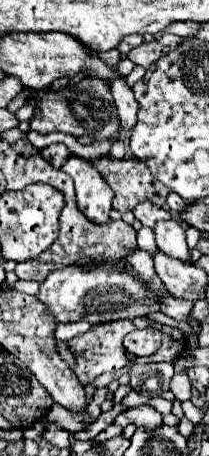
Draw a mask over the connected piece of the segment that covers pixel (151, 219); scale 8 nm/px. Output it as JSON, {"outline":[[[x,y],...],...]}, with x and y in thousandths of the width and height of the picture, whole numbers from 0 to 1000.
{"outline":[[[670,445],[670,454],[641,458],[641,471],[651,471],[651,480],[660,480],[679,493],[699,493],[699,498],[718,498],[718,502],[737,502],[737,493],[746,493],[756,485],[823,476],[794,458],[746,454],[737,445]]]}

